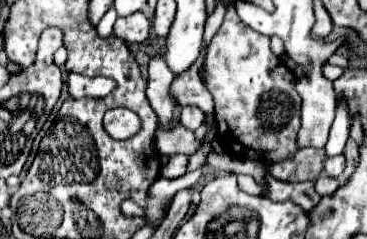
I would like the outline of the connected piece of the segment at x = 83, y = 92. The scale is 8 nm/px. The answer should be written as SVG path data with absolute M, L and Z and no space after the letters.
M71 73L69 79L69 95L71 97L105 97L115 89L115 81L109 77L83 77Z

